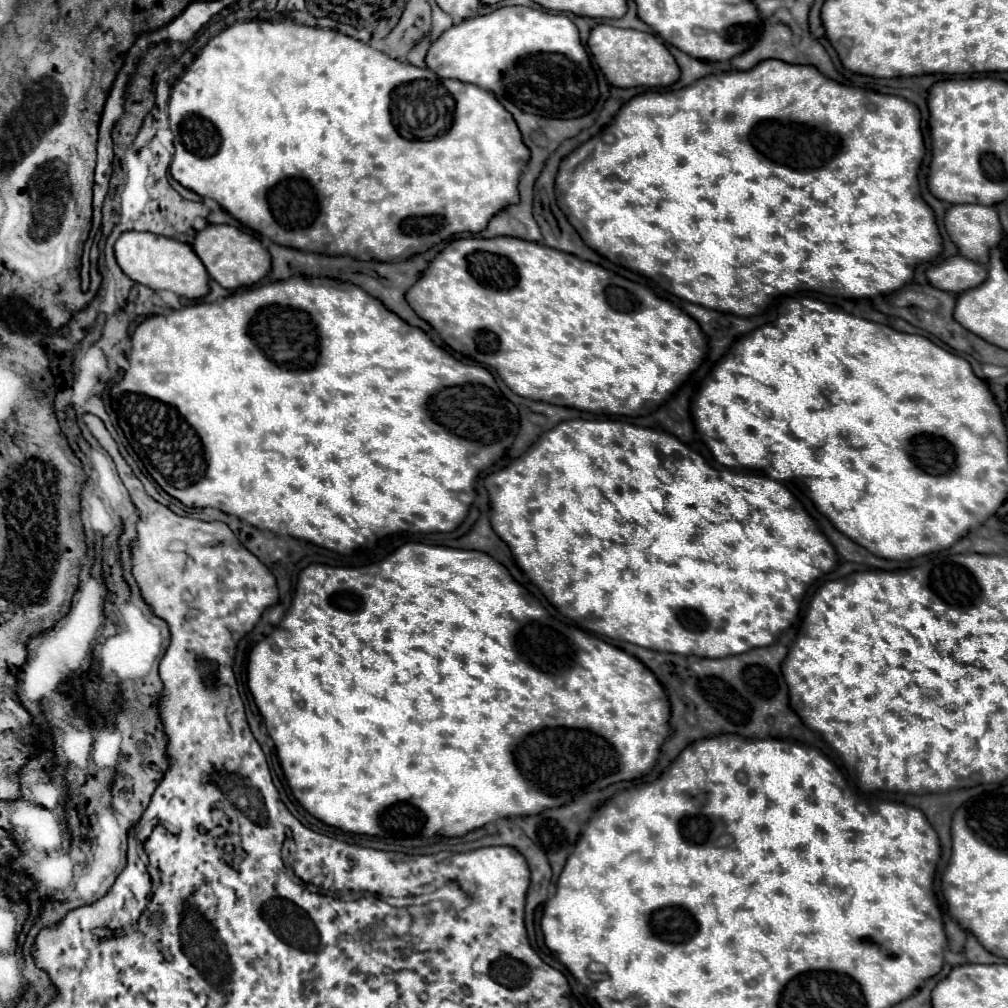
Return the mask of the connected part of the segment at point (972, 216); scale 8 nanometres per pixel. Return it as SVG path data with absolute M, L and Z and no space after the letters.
M958 204L944 218L948 236L964 258L988 264L990 250L1002 240L1002 224L996 208L978 204Z

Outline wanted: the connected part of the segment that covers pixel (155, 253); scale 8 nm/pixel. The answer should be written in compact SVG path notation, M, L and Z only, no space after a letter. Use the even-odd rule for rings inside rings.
M124 232L116 240L116 260L122 272L132 278L138 284L144 284L152 290L170 290L180 298L204 298L210 292L210 276L206 268L202 266L202 260L198 254L194 254L192 246L166 238L166 236L156 236L150 232Z

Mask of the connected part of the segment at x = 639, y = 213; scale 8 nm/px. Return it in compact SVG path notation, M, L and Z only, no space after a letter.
M764 60L746 72L710 74L686 88L646 92L632 98L620 108L610 126L562 160L556 178L556 196L560 210L580 238L610 262L652 278L666 292L692 304L736 316L756 316L762 314L763 306L766 311L773 294L820 292L824 296L854 300L896 292L912 282L916 266L934 260L942 252L942 236L934 212L922 200L918 186L922 158L924 140L920 130L920 110L916 104L900 96L842 86L820 74L814 66L792 66L782 60Z

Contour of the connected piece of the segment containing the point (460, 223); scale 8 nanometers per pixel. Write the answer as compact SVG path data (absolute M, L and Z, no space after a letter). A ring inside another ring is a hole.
M287 18L275 22L236 22L214 36L176 82L170 96L168 114L176 148L170 174L184 188L194 190L202 198L216 200L238 222L276 244L324 256L350 256L354 260L404 262L430 250L434 244L452 238L454 234L482 232L492 216L496 216L506 206L520 202L518 180L530 156L530 150L522 142L516 120L488 90L482 90L474 84L462 84L458 80L438 78L430 68L416 68L408 62L388 58L388 54L338 30L310 28L294 24L294 21ZM310 228L326 228L326 232L308 234Z

